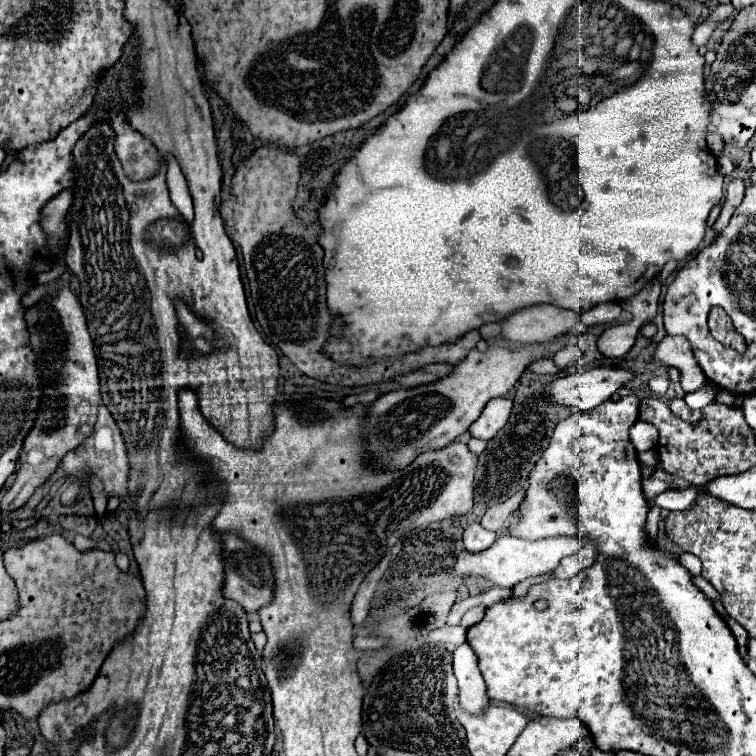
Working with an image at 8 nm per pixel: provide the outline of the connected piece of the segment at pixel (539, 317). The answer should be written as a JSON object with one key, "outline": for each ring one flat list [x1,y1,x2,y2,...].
{"outline":[[538,304,514,312,502,322,502,336,518,344,544,344,568,332,578,334,580,314,552,304]]}

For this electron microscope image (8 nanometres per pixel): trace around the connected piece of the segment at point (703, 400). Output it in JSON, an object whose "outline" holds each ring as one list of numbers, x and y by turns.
{"outline":[[706,386,702,390,696,390,696,392,688,392,684,396,684,402,688,404,688,408,702,410,706,404,710,404,710,386]]}

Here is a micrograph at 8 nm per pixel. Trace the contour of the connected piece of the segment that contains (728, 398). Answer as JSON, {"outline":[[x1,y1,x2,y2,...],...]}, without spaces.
{"outline":[[721,389,716,397,716,402,726,404,728,406,741,407,743,399,744,396,741,394,728,392,728,390]]}

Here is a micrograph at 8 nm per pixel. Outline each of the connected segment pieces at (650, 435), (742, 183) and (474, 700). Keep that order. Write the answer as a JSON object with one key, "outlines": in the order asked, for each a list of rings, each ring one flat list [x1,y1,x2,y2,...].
{"outlines":[[[638,420,632,428,630,428,630,440,634,444,634,448,638,452,648,452,656,448,656,440,658,440,658,430,654,424,648,424,644,420]],[[736,178,736,180,732,180,732,182,728,184,728,188,726,188,726,202,724,202,724,206,722,206,720,218,716,220,716,224,720,224,720,228,724,228,724,226,728,224,730,214,742,204,744,192,746,192,746,180]],[[468,642,454,650,454,674,458,678,458,698,462,710,472,716,480,716,490,706,490,698,478,670,478,658]]]}

